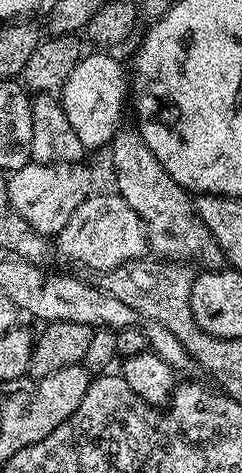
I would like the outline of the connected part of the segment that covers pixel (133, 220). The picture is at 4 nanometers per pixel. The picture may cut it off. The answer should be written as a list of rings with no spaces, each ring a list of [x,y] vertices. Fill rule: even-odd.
[[[90,194],[70,214],[70,222],[55,237],[54,248],[61,252],[68,260],[73,260],[76,264],[85,264],[88,268],[93,268],[96,274],[103,274],[122,266],[131,260],[145,259],[149,251],[148,235],[144,232],[144,223],[126,206],[126,202],[119,194],[112,196],[96,196]]]

